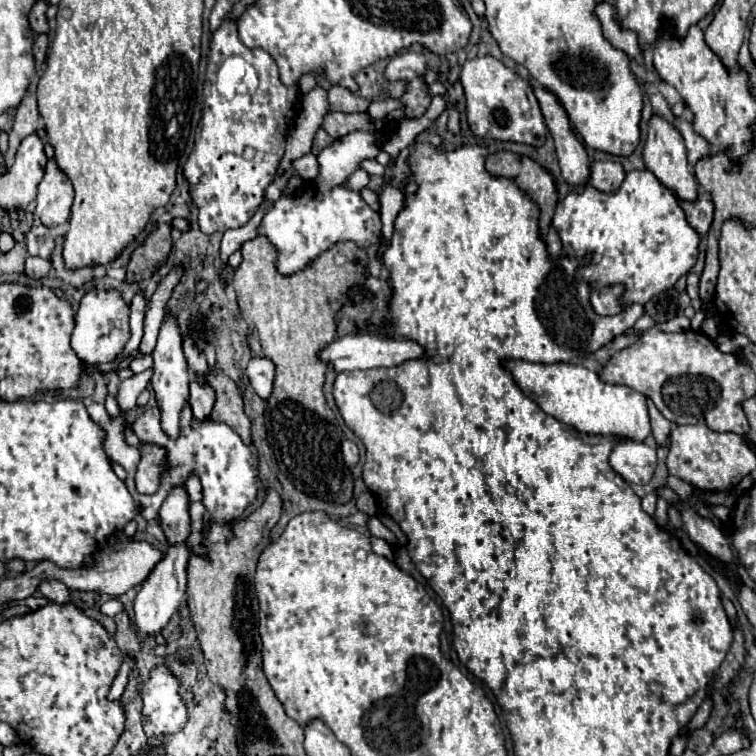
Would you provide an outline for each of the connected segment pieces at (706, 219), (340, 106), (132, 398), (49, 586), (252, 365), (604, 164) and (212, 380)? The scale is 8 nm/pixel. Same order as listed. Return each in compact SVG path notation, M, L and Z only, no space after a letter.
M700 192L700 198L696 202L680 202L680 208L684 210L690 226L700 234L700 238L706 238L706 232L712 224L712 214L714 214L714 206L712 200L708 198L708 194Z
M334 84L328 92L328 102L330 102L330 112L366 112L370 102L366 98L354 96L348 88Z
M152 368L140 372L140 374L134 374L132 378L122 380L122 384L118 388L118 394L116 394L122 410L132 410L136 406L136 398L148 386L150 378L152 378Z
M44 580L40 584L40 592L54 604L68 604L70 602L70 592L62 582L56 580Z
M252 358L246 366L246 376L256 390L260 398L268 398L272 394L272 384L274 384L274 362L268 358Z
M598 160L590 164L590 178L588 184L594 186L600 192L616 192L624 180L626 172L618 162L610 162L610 160Z
M210 372L202 380L206 380L216 390L216 404L210 418L228 424L244 438L244 442L250 442L250 420L244 414L242 398L236 390L236 384L220 372Z

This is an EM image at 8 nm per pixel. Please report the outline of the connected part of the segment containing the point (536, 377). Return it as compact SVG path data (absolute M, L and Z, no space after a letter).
M506 360L502 366L512 372L512 378L520 390L532 398L546 414L584 434L614 434L618 438L636 442L644 442L650 434L646 398L628 386L612 386L600 382L596 372L584 368L578 362L534 364L526 360Z

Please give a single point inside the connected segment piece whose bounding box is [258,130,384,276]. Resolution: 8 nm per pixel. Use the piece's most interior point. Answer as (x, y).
(301, 227)

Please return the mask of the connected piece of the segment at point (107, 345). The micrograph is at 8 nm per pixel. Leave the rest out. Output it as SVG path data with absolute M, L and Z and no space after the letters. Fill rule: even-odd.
M94 290L88 292L78 308L76 314L76 328L72 332L72 350L82 362L88 364L104 364L104 362L114 362L116 356L124 350L124 344L130 338L130 328L128 328L128 306L122 300L122 296L116 290ZM112 320L120 320L120 328L112 326Z

